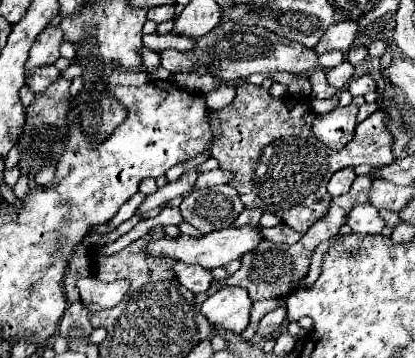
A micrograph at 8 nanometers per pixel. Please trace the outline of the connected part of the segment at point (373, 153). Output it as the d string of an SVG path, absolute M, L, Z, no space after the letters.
M251 82L237 86L235 100L219 114L211 114L211 126L215 128L219 124L221 128L211 154L223 170L235 174L231 184L243 204L247 208L263 208L271 214L279 214L289 228L301 234L329 210L331 196L325 186L337 170L357 164L377 168L395 160L393 134L387 128L389 116L385 110L377 110L357 124L353 140L339 152L329 152L329 148L313 136L311 122L315 118L317 114L311 110L309 98L273 98L263 86Z

